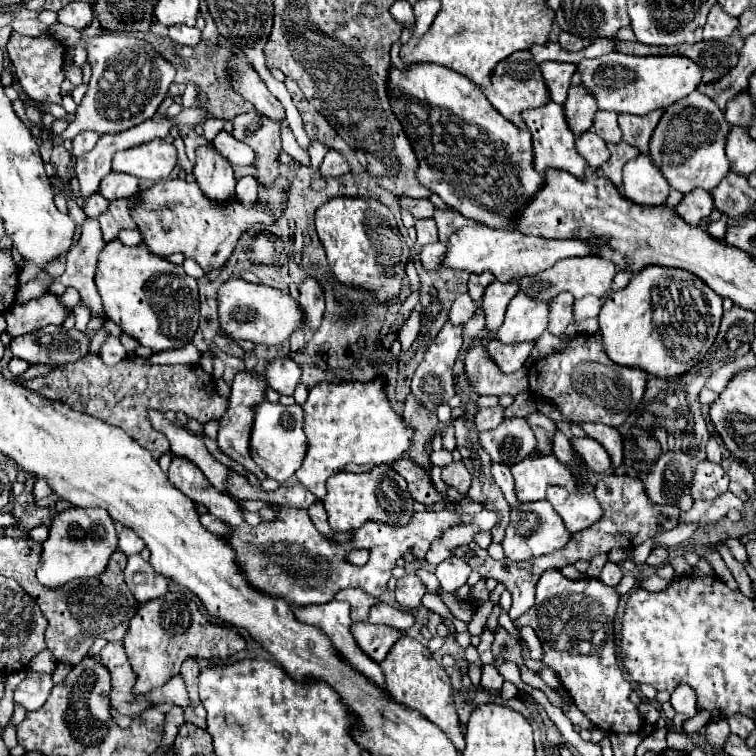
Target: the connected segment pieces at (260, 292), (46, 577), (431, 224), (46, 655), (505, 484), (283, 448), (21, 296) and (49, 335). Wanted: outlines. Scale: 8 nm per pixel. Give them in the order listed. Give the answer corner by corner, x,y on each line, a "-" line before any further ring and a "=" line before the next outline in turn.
230,278
218,290
218,312
220,312
220,328
230,334
234,340
250,340
254,344
278,346
292,336
304,324
304,310
302,306
284,290
266,286
266,284
252,284
242,278
=
68,508
60,512
52,526
50,536
42,544
42,556
36,570
38,582
46,588
62,588
70,580
76,578
92,578
100,576
110,560
110,554
116,550
116,528
112,518
102,508
=
428,218
428,220
416,220
414,228
416,228
416,232
418,232
418,242
420,242
420,244
432,244
432,242
438,242
436,222
434,222
432,218
=
44,650
42,654
36,654
34,660
30,662
30,666
26,668
30,672
48,672
48,674
54,674
56,670
56,658
52,656
50,650
=
492,462
490,466
492,470
492,476
494,476
494,482
500,486
500,490
504,492
508,504
512,508
518,508
518,500
516,500
516,494
514,494
514,480
512,480
512,474
510,474
510,468
500,464
500,462
=
260,402
254,408
254,422
252,422
252,432
250,432
250,454
252,460
260,466
260,470
280,482
286,484
294,472
300,468
304,456
306,456
306,436
302,430
302,406
292,404
284,406
280,402
=
36,280
36,282
28,282
24,288
20,288
16,300
18,300
20,304
22,304
22,302
28,302
28,300
34,300
34,298
42,296
42,294
46,292
46,288
48,288
48,284
40,282
40,280
=
46,326
34,334
22,334
12,338
10,350
16,358
28,364
58,364
76,362
88,354
90,340
86,332
76,328
66,330
64,326

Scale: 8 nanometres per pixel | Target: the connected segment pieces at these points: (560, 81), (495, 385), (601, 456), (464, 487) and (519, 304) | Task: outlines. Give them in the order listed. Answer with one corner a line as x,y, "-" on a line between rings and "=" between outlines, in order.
542,62
540,72
542,72
542,78
546,82
546,88
550,90
550,100
564,104
568,88
570,88
570,78
576,72
576,64
=
474,342
466,352
466,376
470,378
474,392
480,396
518,396
522,392
528,392
526,370
502,374
480,342
=
584,436
584,438
572,438
572,446
574,446
574,450
582,456
582,460
586,462
586,466
592,470
592,472
596,472
596,474
600,474
600,472
606,472
606,470
610,470
610,456
608,456
608,452
602,448
602,444
598,444
596,440
592,440
592,438
588,438
588,436
=
452,462
450,466
442,468
442,480
444,480
446,486
452,486
452,488
456,488
462,494
468,492
470,482
472,482
470,472
466,470
466,466
462,462
=
518,294
508,310
504,324
498,328
496,338
502,344
518,344
518,342
534,342
548,328
548,304
536,302
526,294

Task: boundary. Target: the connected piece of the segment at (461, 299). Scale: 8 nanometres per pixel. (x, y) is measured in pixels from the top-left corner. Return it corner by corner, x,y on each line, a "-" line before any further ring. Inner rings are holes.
460,294
452,308
450,308
450,322
452,324
466,324
476,312
476,302
468,294

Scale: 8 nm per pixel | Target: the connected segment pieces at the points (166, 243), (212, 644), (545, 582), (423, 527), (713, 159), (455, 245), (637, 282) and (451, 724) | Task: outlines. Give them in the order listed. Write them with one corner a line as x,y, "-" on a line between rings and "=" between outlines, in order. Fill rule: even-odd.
180,178
162,180
142,194
136,194
128,200
128,208
150,252
158,256
182,252
186,258
196,260
206,272
220,270
234,252
242,234
252,226
272,224
272,216
268,214
268,210
260,208
260,202
250,210
238,204
236,198
220,206
210,202
196,182
184,182
=
168,592
166,596
150,600
138,608
124,638
124,648
136,674
132,694
146,694
158,686
164,686
180,672
180,666
186,658
228,658
244,650
244,646
244,638
234,628
212,624
204,618
198,604
186,594
=
546,570
536,584
536,602
514,624
532,626
544,644
544,662
558,674
568,696
588,720
604,732
638,732
642,716
630,700
632,686
616,664
614,616
618,592
598,578
568,580
560,570
=
174,456
172,464
168,468
168,478
170,478
170,482
174,482
174,486
178,490
182,490
186,496
190,496
190,500
194,500
196,504
204,504
212,516
216,516
218,520
232,526
234,532
228,538
228,542
236,550
236,554
238,554
236,560
242,566
248,582
252,586
264,590
266,594
282,596
288,600
288,604
296,604
296,606
330,602
334,598
334,594
344,588
360,588
360,590
372,594
374,598
378,598
386,590
386,584
392,576
392,568
404,554
414,554
416,558
424,558
434,538
442,536
442,532
446,528
460,524
460,514
474,516
476,512
480,512
484,508
482,504
478,504
474,500
464,500
464,502
456,504
456,512
448,512
448,510
414,512
410,524
400,526
400,528
380,524
380,522
366,522
360,530
354,532
352,542
344,544
346,550
342,550
340,546
336,550
334,548
336,544
330,544
316,530
316,526
312,524
312,520
308,516
308,510
284,506
284,508
280,508
280,516
274,522
262,522
258,526
246,524
242,518
244,510
238,506
238,502
234,498
230,498
228,494
214,490
214,486
210,486
210,482
206,482
206,476
198,470
198,466
194,466
194,462
190,462
188,458
-
360,548
366,548
370,552
370,558
364,566
354,566
348,560
344,562
344,552
348,554
348,552
354,552
=
694,90
664,110
652,134
650,158
656,162
674,190
684,194
694,188
712,190
730,170
728,158
724,154
728,132
730,124
726,124
724,112
708,96
=
474,224
450,234
450,238
446,240
442,266
454,268
454,270
460,268
460,270
476,272
476,274
490,270
496,276
496,280
510,282
510,280
520,280
522,276
534,276
554,266
562,258
588,256
588,254
590,254
590,246
580,240
546,240
546,238
524,236
524,234
518,234
516,230
506,230
506,228
494,230
484,224
=
646,266
624,290
612,292
598,322
606,354
620,366
640,368
654,378
676,378
696,366
714,344
722,318
722,298
694,274
=
402,636
390,648
388,658
384,658
380,662
380,668
384,672
388,694
396,702
424,714
430,722
434,722
454,742
458,752
462,752
464,750
464,736
462,736
462,728
460,728
458,714
456,714
456,708
454,708
452,684
450,684
450,678
448,678
446,670
434,660
430,650
424,644
420,644
418,640
414,640
410,636

